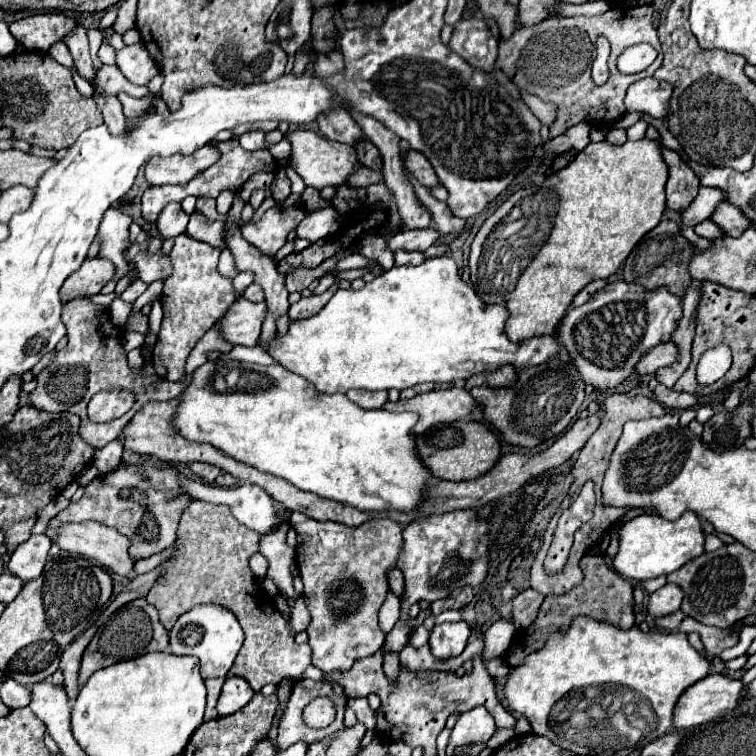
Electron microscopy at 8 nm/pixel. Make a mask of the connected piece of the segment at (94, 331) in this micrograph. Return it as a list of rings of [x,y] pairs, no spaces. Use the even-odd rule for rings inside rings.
[[[73,299],[63,307],[61,317],[63,317],[63,323],[69,333],[69,343],[65,349],[55,351],[53,361],[47,367],[43,367],[43,371],[37,375],[37,387],[29,393],[29,399],[35,409],[45,409],[49,413],[69,411],[69,413],[79,415],[79,419],[81,419],[79,433],[83,435],[83,441],[87,441],[91,447],[101,449],[109,441],[113,441],[145,403],[175,399],[179,395],[179,391],[183,391],[189,385],[191,377],[187,377],[187,375],[183,382],[171,382],[163,377],[157,377],[157,375],[145,375],[143,367],[133,371],[127,363],[127,353],[121,343],[121,329],[117,325],[113,325],[109,307],[95,305],[89,299]],[[81,371],[87,371],[87,381],[83,387],[81,387]],[[115,387],[135,391],[135,395],[137,395],[135,407],[127,415],[107,421],[107,423],[89,421],[89,417],[87,417],[89,399],[99,389],[115,389]]]

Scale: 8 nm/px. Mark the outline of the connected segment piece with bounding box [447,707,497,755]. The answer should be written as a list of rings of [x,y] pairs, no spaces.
[[[475,707],[475,709],[459,715],[459,719],[451,731],[447,751],[451,755],[457,747],[463,747],[469,743],[487,743],[495,731],[497,731],[497,725],[495,725],[493,717],[487,713],[487,709]]]

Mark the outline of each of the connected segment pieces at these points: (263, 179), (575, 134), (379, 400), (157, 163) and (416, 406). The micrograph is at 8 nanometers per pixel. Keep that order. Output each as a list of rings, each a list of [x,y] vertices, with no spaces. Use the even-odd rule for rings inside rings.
[[[255,173],[255,175],[251,175],[247,179],[247,183],[239,191],[239,195],[247,201],[249,195],[251,195],[251,191],[255,191],[255,189],[265,189],[267,191],[269,185],[271,185],[271,181],[273,181],[273,173]]]
[[[579,123],[575,127],[569,127],[563,135],[555,137],[551,143],[545,145],[547,151],[551,153],[567,153],[569,149],[575,149],[575,151],[583,151],[587,147],[587,143],[591,141],[589,139],[589,131],[591,131],[591,125],[589,123]]]
[[[353,389],[347,393],[347,397],[357,403],[363,409],[379,409],[387,401],[387,391],[365,391],[365,389]]]
[[[211,145],[197,149],[193,155],[171,155],[153,157],[145,165],[145,179],[149,185],[183,185],[191,181],[197,173],[211,167],[219,159],[219,151]]]
[[[441,389],[417,395],[413,399],[401,399],[397,403],[387,401],[383,409],[387,411],[413,411],[419,415],[419,421],[411,433],[425,433],[431,425],[451,423],[457,419],[467,419],[475,401],[467,389]]]

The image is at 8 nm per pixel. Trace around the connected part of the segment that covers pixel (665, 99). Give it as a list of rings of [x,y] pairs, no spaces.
[[[641,79],[635,81],[625,95],[627,111],[647,113],[651,117],[667,117],[669,115],[669,97],[673,87],[667,81],[659,79]]]

